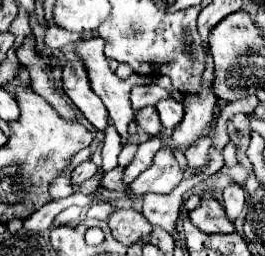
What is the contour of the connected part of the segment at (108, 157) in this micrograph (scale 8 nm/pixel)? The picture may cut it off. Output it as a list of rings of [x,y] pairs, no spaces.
[[[109,125],[105,129],[105,143],[103,143],[103,151],[101,151],[101,155],[103,155],[103,167],[101,167],[101,171],[103,173],[107,173],[107,171],[111,171],[111,169],[115,169],[119,165],[119,153],[121,153],[121,149],[123,149],[123,143],[121,143],[119,133],[115,131],[113,125]]]

